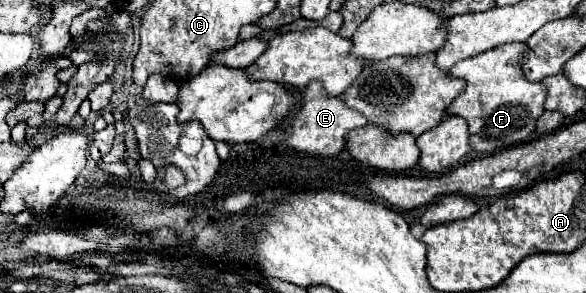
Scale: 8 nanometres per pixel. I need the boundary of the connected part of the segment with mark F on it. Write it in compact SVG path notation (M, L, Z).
M504 44L482 52L474 58L466 58L450 70L454 78L464 78L468 82L466 90L452 102L448 114L462 116L470 126L470 144L474 152L494 154L510 146L524 144L534 136L536 120L544 112L546 86L530 82L522 72L522 62L526 58L526 44Z

